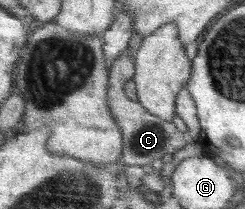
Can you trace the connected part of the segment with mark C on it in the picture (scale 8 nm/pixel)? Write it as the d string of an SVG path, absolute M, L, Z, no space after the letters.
M126 48L122 55L118 56L109 71L109 108L117 125L123 132L123 152L121 153L124 164L129 165L159 165L161 158L167 154L174 154L185 147L189 142L185 133L178 130L173 121L166 121L149 113L138 102L128 99L124 94L124 85L133 79L134 57L136 52Z

